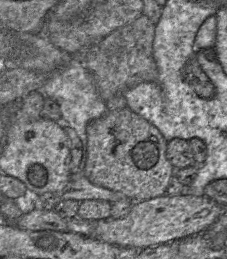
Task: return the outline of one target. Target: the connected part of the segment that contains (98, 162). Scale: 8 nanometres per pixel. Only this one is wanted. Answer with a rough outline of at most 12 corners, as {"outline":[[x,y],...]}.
{"outline":[[128,107],[86,126],[83,174],[133,202],[166,194],[160,131]]}

